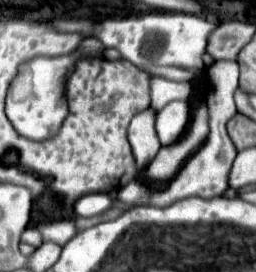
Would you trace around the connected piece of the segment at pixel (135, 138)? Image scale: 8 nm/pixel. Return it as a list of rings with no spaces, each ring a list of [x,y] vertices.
[[[148,108],[136,114],[127,131],[129,144],[133,148],[133,154],[135,154],[139,168],[147,168],[147,160],[153,160],[161,148],[155,130],[156,113],[148,110],[153,109]]]

